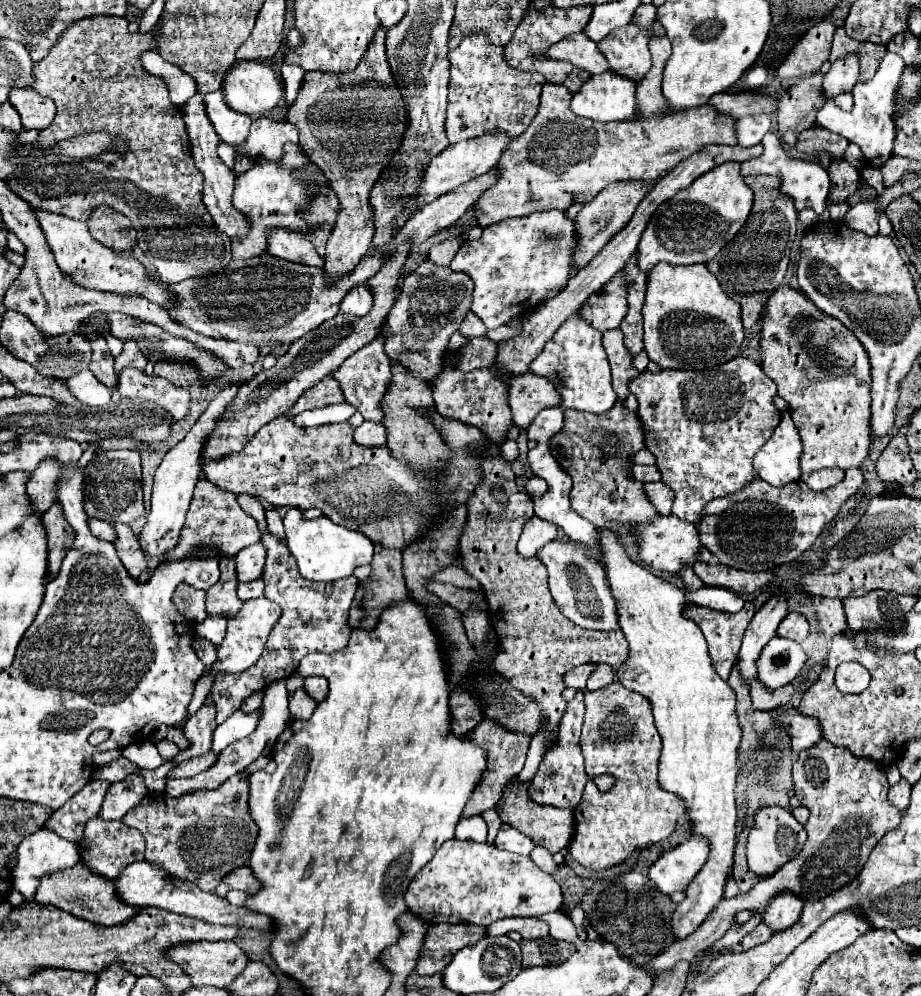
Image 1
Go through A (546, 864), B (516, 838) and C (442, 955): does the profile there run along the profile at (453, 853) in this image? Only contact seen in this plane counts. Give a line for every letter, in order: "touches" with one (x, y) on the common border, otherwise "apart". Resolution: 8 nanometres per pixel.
A: touches (539, 866)
B: touches (510, 851)
C: touches (458, 923)

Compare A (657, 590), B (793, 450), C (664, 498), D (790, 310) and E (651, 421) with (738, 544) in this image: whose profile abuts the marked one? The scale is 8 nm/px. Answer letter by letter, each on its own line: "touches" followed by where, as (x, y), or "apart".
A: apart
B: touches (774, 485)
C: apart
D: touches (853, 467)
E: touches (724, 496)

